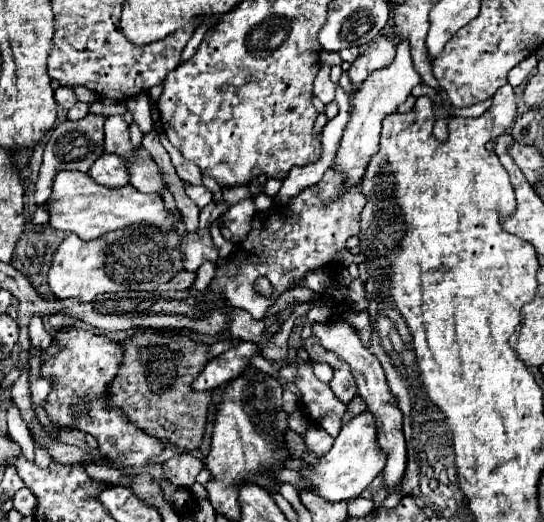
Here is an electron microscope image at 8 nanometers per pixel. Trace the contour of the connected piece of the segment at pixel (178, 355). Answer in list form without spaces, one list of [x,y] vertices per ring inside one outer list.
[[[136,329],[134,337],[124,341],[122,347],[126,357],[110,385],[110,403],[122,407],[134,425],[160,441],[168,441],[186,451],[198,449],[206,427],[212,391],[196,393],[192,381],[208,363],[208,345],[198,345],[188,337],[168,331],[158,333],[154,329]]]

